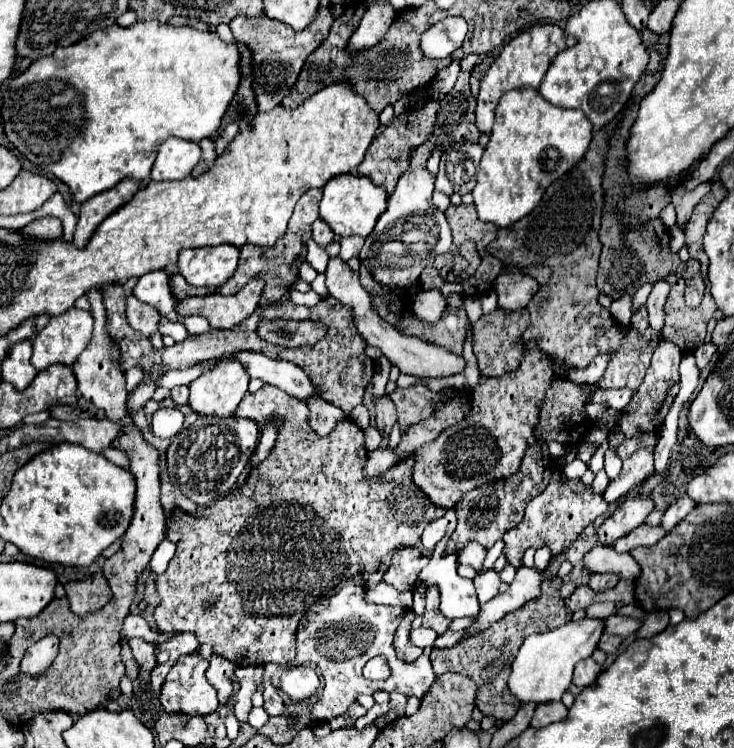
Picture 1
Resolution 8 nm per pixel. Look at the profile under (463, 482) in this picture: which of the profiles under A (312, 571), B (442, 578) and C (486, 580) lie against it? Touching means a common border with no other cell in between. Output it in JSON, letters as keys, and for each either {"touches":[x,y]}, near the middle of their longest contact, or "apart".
{"A":{"touches":[420,488]},"B":"apart","C":"apart"}

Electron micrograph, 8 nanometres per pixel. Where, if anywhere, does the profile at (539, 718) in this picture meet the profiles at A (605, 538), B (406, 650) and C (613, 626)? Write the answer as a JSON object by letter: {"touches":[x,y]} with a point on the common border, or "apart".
{"A":"apart","B":"apart","C":"apart"}

